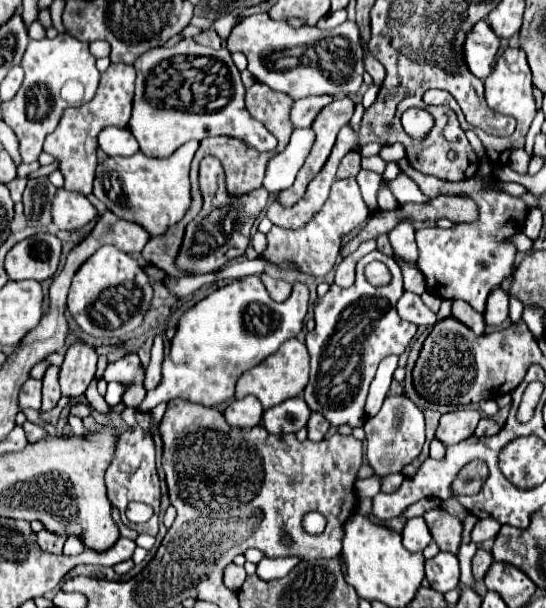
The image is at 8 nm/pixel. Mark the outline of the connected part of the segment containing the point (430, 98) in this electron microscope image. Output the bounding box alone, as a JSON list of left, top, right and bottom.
[424,90,466,124]

